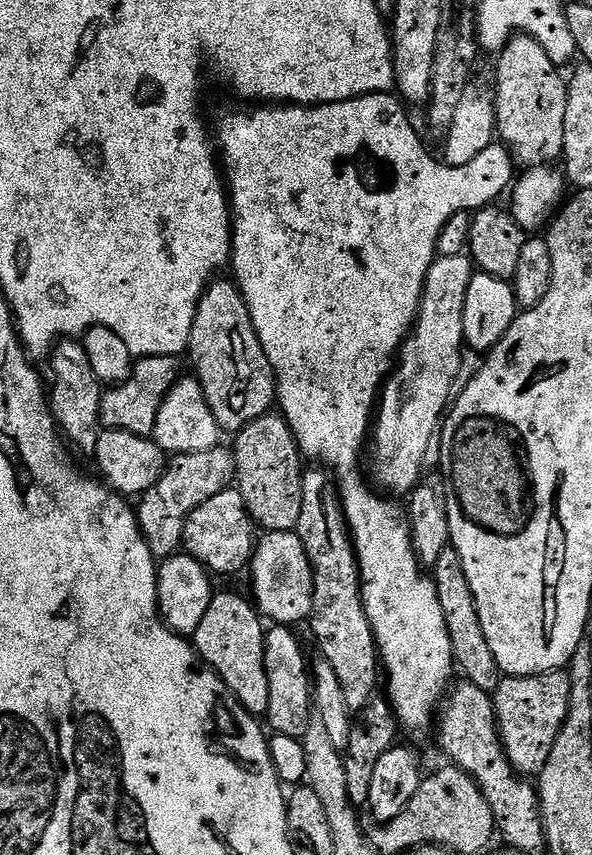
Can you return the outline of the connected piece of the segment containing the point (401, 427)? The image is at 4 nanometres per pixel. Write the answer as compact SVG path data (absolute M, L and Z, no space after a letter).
M467 254L454 258L437 256L426 274L420 312L408 333L408 339L398 349L398 363L383 385L374 427L370 432L372 476L376 479L375 487L385 488L380 489L385 493L411 493L422 479L428 447L431 444L433 447L437 439L442 417L453 399L460 373L460 354L466 347L462 318L466 290L473 275L474 265Z

